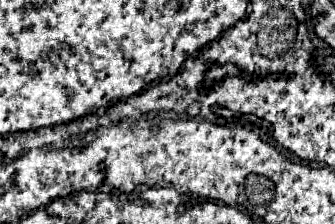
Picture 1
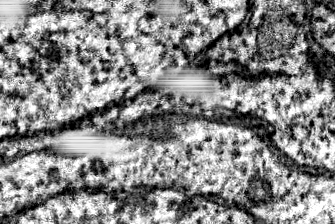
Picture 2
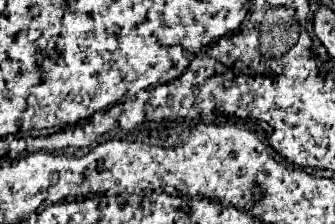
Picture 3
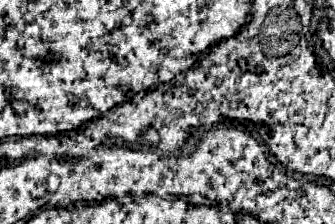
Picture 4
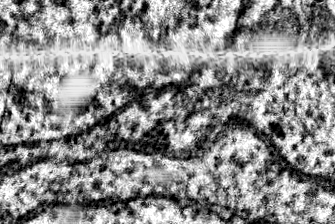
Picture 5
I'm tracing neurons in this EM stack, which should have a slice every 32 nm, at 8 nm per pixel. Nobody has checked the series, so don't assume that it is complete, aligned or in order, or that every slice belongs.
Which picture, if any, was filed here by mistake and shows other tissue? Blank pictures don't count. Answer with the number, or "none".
none

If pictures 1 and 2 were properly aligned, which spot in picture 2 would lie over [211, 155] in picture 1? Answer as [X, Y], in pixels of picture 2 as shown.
[214, 151]

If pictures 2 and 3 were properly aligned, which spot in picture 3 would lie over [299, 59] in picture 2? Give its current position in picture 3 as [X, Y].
[302, 58]

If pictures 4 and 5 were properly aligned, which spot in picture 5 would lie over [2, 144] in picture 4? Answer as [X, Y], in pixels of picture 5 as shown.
[13, 148]

